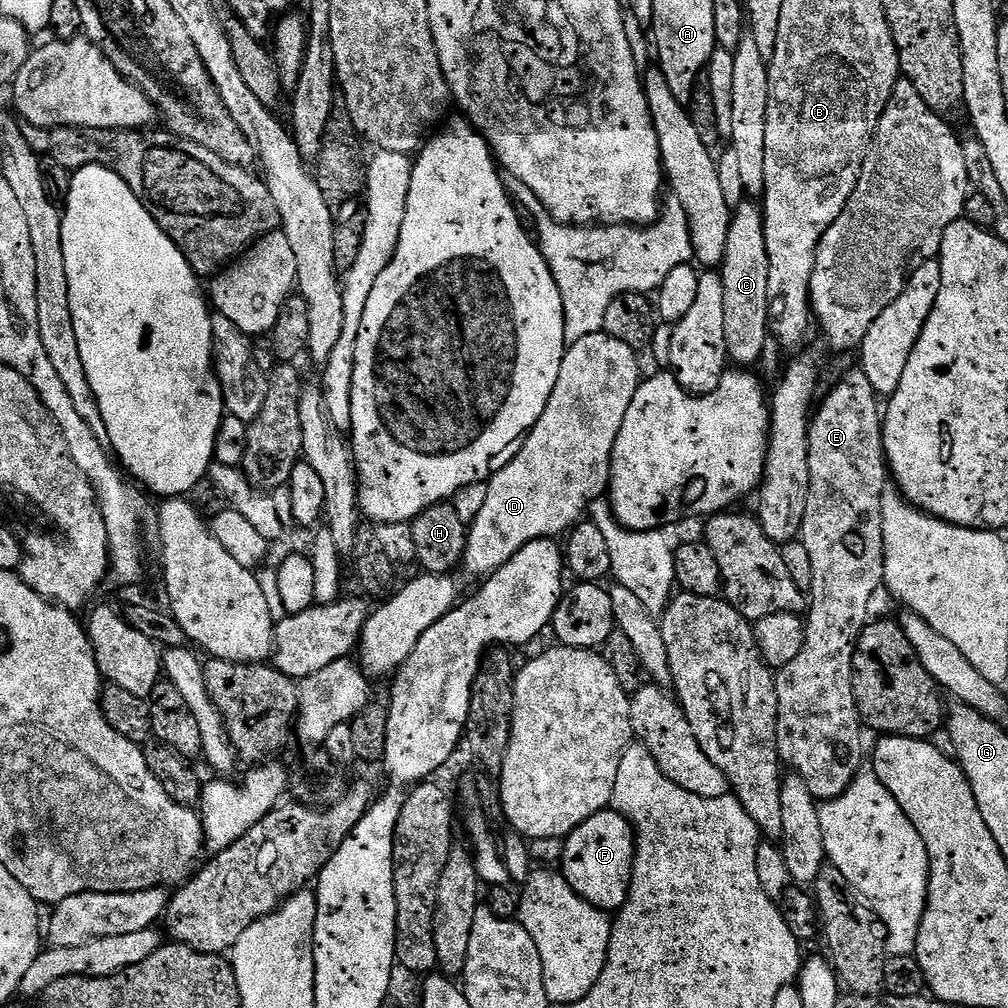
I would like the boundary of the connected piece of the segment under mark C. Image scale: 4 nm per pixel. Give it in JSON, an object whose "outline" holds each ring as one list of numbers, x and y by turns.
{"outline":[[745,202,733,211,726,254,718,271,722,278,728,359,736,366,759,365,762,350,770,338,770,258,766,254,764,213,759,203]]}

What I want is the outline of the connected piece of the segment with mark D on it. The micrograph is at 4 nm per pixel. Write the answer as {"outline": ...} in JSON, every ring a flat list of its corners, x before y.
{"outline":[[595,332,586,338,582,338,578,342,568,344,564,361,562,362,562,370,558,370,558,382,554,382,554,394,550,394,550,402,546,402,546,410,542,410,542,418,538,418,538,422,531,428,524,437,516,456,504,468,499,469,487,481,489,486,489,494,486,495,486,502,483,503,482,510,479,511,475,521,468,528,468,545,464,551,462,561,463,571,468,571,472,576,480,576,479,578,487,578,492,573,498,571,506,562,510,562,510,558,514,558,514,554,518,554,518,550,522,550,522,546,526,546,535,540,546,540,549,538,559,537,561,534,567,533,581,519,580,516,589,511,593,507,594,502,601,495,602,497,608,490,608,478,612,469,612,451,614,450,614,442,618,438,618,430,622,430,622,418,626,418,626,410,630,410,630,402,634,402,634,394,638,390,642,373,640,373,640,360,637,349,626,346,626,342,618,342,618,338,610,338,602,332]]}

